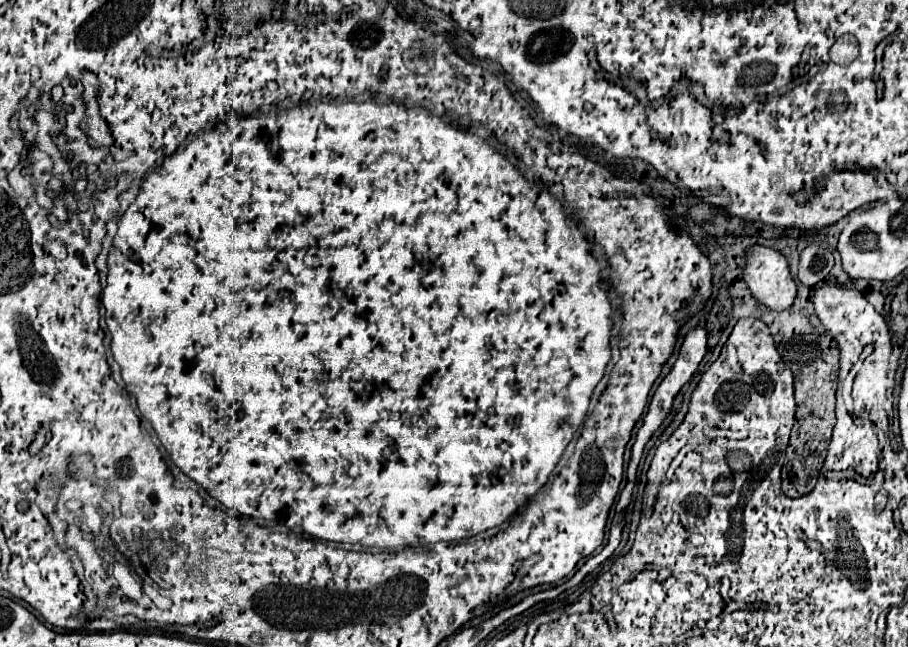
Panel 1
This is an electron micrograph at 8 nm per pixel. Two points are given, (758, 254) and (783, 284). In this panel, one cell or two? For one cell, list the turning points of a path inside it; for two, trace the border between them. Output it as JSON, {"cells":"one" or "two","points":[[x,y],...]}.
{"cells":"one","points":[[772,268]]}

